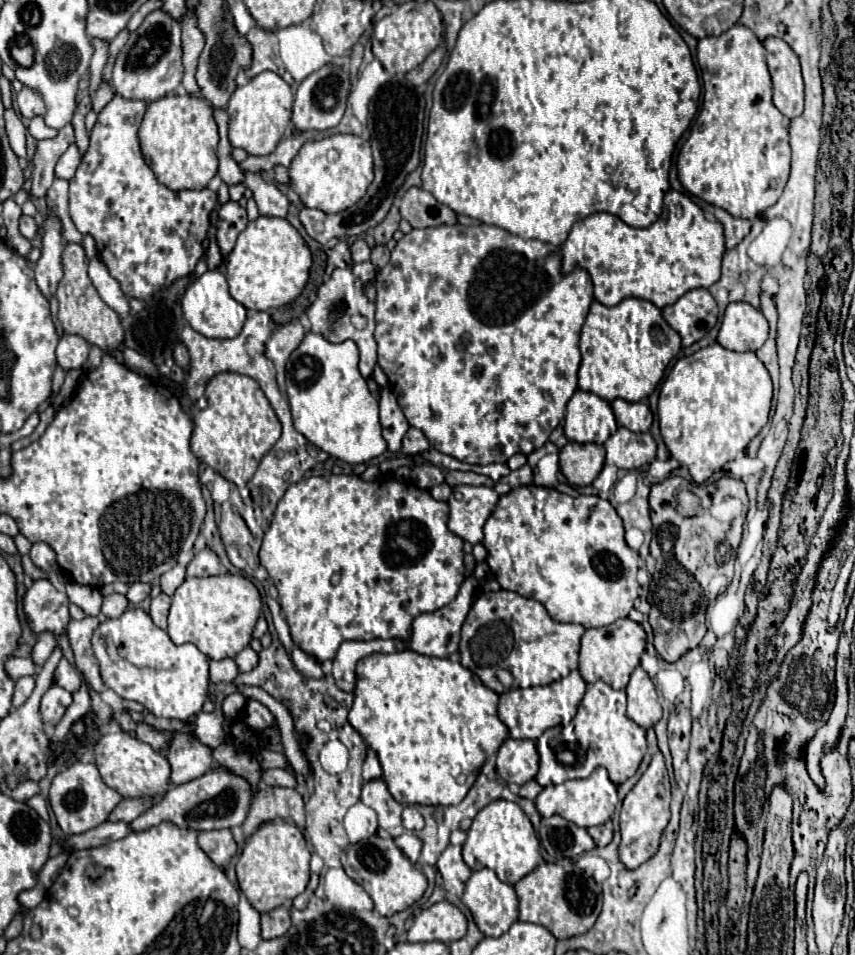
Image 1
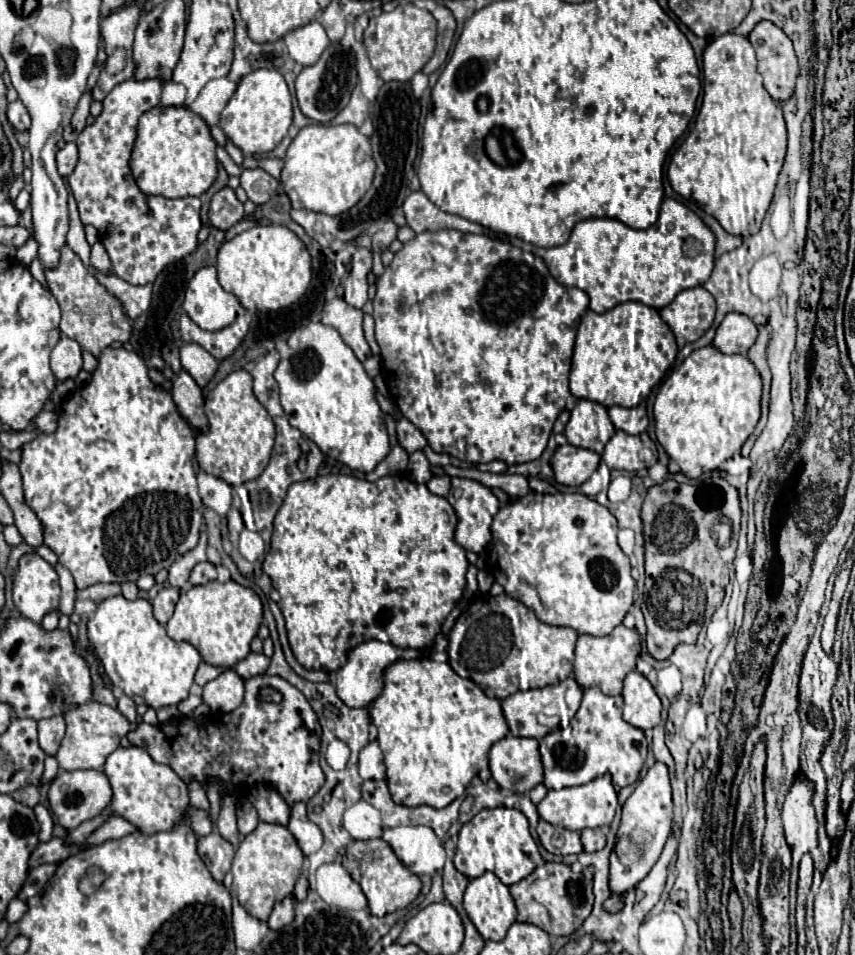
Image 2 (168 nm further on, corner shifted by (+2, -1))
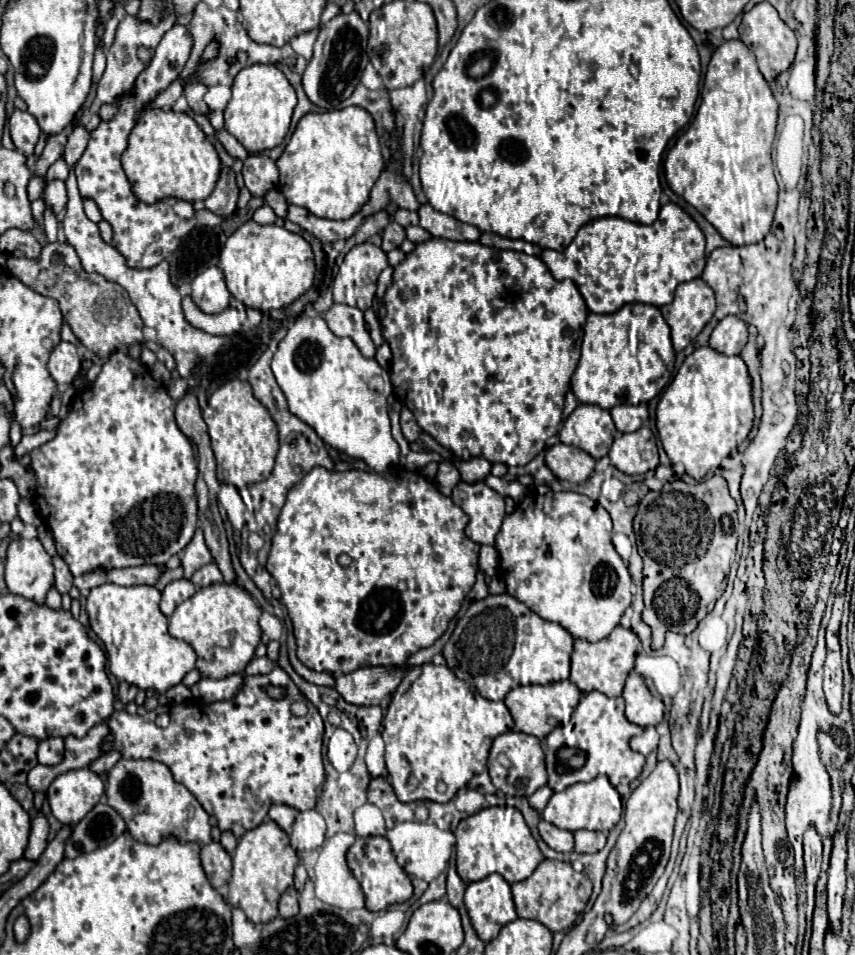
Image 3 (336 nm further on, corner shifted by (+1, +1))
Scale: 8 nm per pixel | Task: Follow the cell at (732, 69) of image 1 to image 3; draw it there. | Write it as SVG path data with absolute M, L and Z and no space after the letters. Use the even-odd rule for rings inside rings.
M726 40L714 54L706 70L700 108L664 160L664 176L668 186L692 204L732 246L748 246L764 240L772 228L778 184L772 166L772 142L776 134L778 104L764 76L758 70L754 52L740 40Z

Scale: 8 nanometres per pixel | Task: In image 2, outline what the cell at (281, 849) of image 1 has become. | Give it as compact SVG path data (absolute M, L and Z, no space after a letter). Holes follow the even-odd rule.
M259 822L259 826L249 836L245 836L245 840L237 848L231 868L233 874L231 892L237 894L241 906L251 916L267 920L273 910L273 904L293 894L293 886L301 874L303 860L305 856L299 850L299 844L295 842L295 836L287 830L287 826Z

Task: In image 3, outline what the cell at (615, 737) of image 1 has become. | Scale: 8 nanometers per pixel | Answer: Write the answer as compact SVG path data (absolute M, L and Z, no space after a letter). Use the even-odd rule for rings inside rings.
M588 692L582 696L576 712L573 712L568 725L558 726L546 736L546 768L548 768L548 786L554 792L560 792L578 782L590 782L592 778L606 774L612 786L630 784L636 780L646 764L646 758L640 752L630 748L630 738L642 734L642 728L630 724L624 716L623 697L608 698L602 692Z

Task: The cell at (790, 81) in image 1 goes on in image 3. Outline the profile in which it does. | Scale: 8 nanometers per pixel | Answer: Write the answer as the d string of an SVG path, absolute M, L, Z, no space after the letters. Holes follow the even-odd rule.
M760 2L752 10L744 12L738 32L740 32L740 40L756 54L758 68L768 82L776 80L778 74L788 70L788 66L792 64L792 60L796 56L796 34L786 26L786 22L778 16L778 12L772 4Z

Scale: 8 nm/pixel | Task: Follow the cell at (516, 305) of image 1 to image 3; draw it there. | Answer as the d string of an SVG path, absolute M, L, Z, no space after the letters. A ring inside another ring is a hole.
M432 238L428 242L418 244L416 250L410 252L406 260L394 268L394 282L386 290L384 308L386 308L386 316L382 318L382 336L392 348L390 378L392 378L394 392L402 390L404 406L412 410L416 422L426 434L430 434L438 444L442 444L446 450L454 452L460 458L484 456L492 464L502 462L506 466L524 466L538 452L544 450L546 440L558 432L558 426L562 422L564 396L570 388L570 376L576 370L576 364L580 360L578 346L582 340L584 320L588 316L586 302L572 280L562 280L562 282L554 280L550 270L540 258L528 256L524 252L494 250L478 242L452 242L444 238Z

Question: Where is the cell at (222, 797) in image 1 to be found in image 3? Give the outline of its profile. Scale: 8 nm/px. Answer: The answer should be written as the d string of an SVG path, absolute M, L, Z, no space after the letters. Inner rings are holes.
M98 802L84 820L72 826L72 834L64 844L64 856L76 858L80 854L92 852L96 848L108 846L126 830L122 816L108 806L106 802Z

